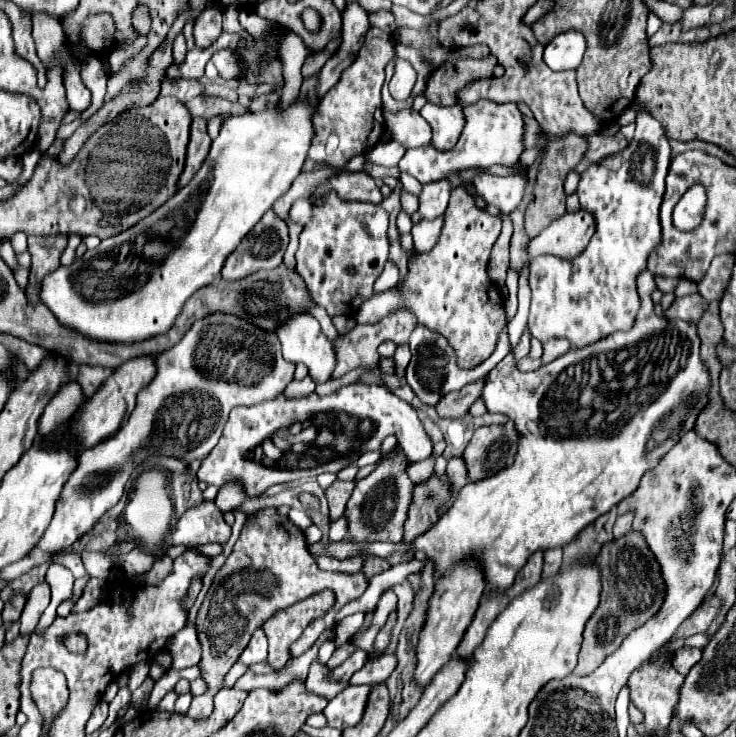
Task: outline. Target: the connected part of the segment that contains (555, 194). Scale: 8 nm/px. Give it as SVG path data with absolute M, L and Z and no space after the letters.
M545 134L545 136L547 136L547 142L543 146L537 182L533 188L533 200L525 210L525 232L529 238L535 238L535 234L545 230L555 218L559 218L565 212L565 192L563 192L565 176L579 164L579 160L585 156L589 148L587 136L579 136L579 134L567 134L567 136Z

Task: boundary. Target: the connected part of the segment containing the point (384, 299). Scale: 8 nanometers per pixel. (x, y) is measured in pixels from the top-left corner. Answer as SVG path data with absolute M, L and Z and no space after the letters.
M463 190L451 192L445 224L435 248L419 254L409 262L409 274L401 288L375 294L363 302L353 320L357 324L373 324L393 310L411 310L421 324L443 334L455 348L461 368L475 368L487 360L497 344L497 336L505 326L505 310L499 288L487 276L489 254L499 238L501 220L475 206L475 200Z

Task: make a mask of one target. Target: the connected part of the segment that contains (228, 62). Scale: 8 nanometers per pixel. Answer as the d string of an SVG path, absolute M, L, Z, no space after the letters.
M217 50L217 54L211 56L211 62L219 70L219 76L225 80L235 80L243 76L243 66L239 62L239 56L229 50Z

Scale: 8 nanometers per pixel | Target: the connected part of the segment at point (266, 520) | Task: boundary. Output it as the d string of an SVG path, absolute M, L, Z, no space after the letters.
M265 508L265 510L257 510L251 520L245 522L243 530L241 530L241 536L233 548L233 552L229 554L227 562L223 564L223 568L215 574L213 578L213 584L211 588L207 590L205 594L205 600L197 612L197 636L199 636L199 642L201 642L201 660L199 660L199 668L201 668L201 678L207 682L207 690L205 694L201 696L193 696L191 693L182 694L178 697L175 704L175 712L180 714L186 714L191 718L207 718L213 710L213 696L223 688L223 678L225 674L231 670L231 666L237 662L239 654L245 650L251 634L261 628L261 624L277 610L285 608L285 606L291 606L295 602L301 602L303 598L309 598L311 594L317 594L317 592L323 592L323 590L333 590L335 592L335 604L331 606L331 610L327 614L323 614L323 618L319 618L319 622L315 624L323 624L323 632L327 628L333 626L333 616L339 612L339 608L355 598L359 598L365 588L367 588L367 578L363 572L357 572L357 574L341 574L341 572L323 572L319 570L319 566L315 564L315 560L311 558L309 550L305 548L305 542L303 542L303 532L287 518L287 516L281 516L277 512L277 508Z

